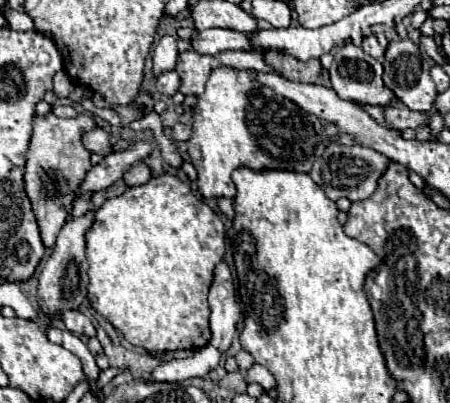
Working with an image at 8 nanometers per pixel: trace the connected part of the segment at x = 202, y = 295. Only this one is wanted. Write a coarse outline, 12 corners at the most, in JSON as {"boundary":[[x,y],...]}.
{"boundary":[[161,174],[87,230],[91,306],[147,352],[209,342],[225,226]]}

